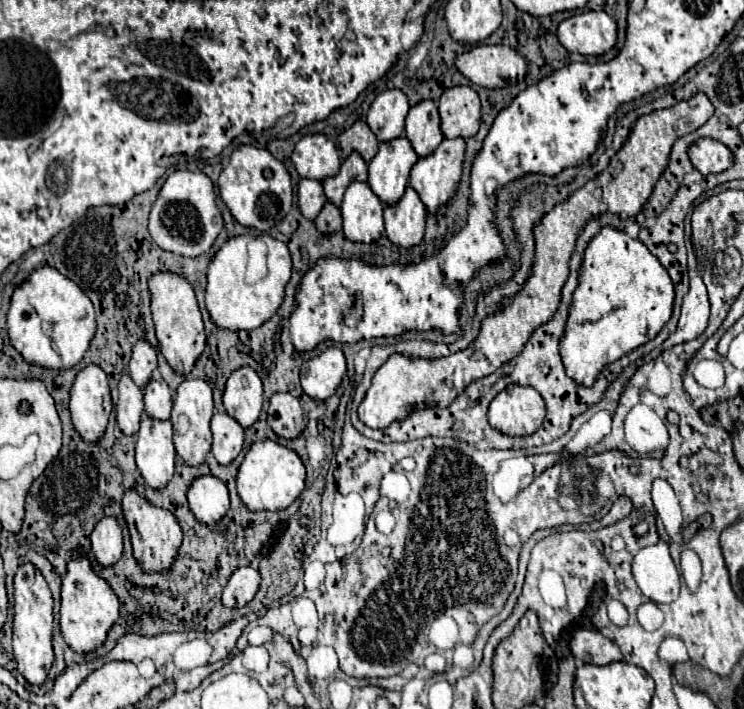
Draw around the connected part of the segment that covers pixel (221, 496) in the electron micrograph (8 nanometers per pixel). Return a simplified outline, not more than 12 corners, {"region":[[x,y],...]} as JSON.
{"region":[[211,474],[195,478],[187,498],[209,526],[229,510],[229,490]]}

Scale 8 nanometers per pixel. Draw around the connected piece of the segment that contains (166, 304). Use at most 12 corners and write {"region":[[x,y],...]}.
{"region":[[149,278],[163,356],[189,374],[205,348],[205,326],[187,278]]}

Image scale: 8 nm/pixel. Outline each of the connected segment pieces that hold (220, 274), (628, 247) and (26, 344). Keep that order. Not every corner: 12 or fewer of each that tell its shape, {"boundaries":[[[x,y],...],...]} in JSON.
{"boundaries":[[[247,234],[211,260],[205,306],[219,328],[253,330],[283,302],[287,244],[263,234],[267,276],[245,282]],[[603,226],[559,342],[591,386],[671,318],[667,270]],[[39,266],[15,288],[11,344],[59,370],[83,358],[95,308],[73,280]]]}

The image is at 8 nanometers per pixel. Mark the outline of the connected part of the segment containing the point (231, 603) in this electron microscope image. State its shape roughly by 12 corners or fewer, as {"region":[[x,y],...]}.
{"region":[[237,568],[223,588],[223,604],[245,606],[253,600],[259,570]]}

